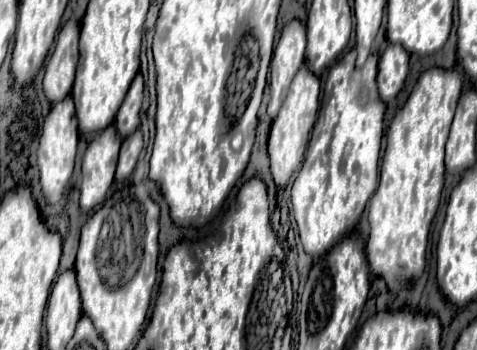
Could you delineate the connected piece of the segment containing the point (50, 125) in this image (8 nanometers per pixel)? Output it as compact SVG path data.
M64 97L60 103L52 105L50 113L44 119L42 133L40 133L40 147L38 147L38 169L40 169L40 185L42 193L48 203L58 201L64 197L68 181L72 177L74 169L74 157L76 157L76 145L78 145L78 121L74 113L72 97Z

